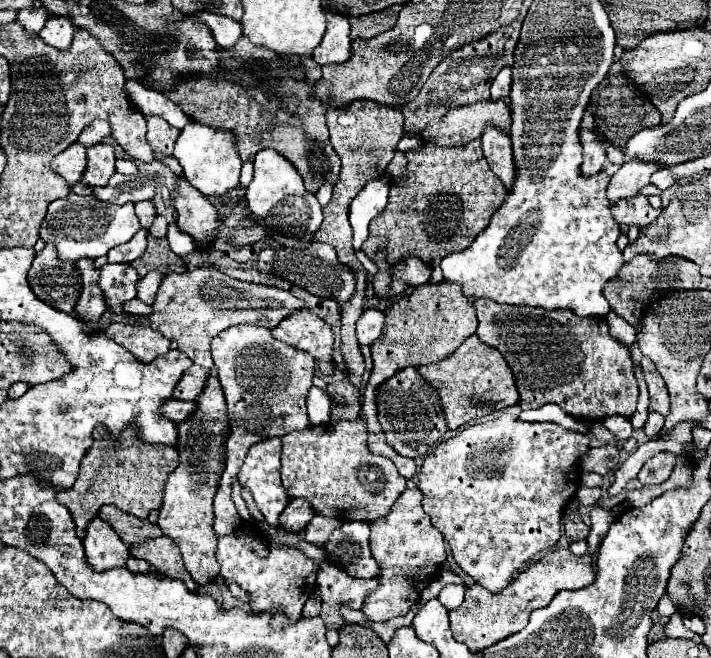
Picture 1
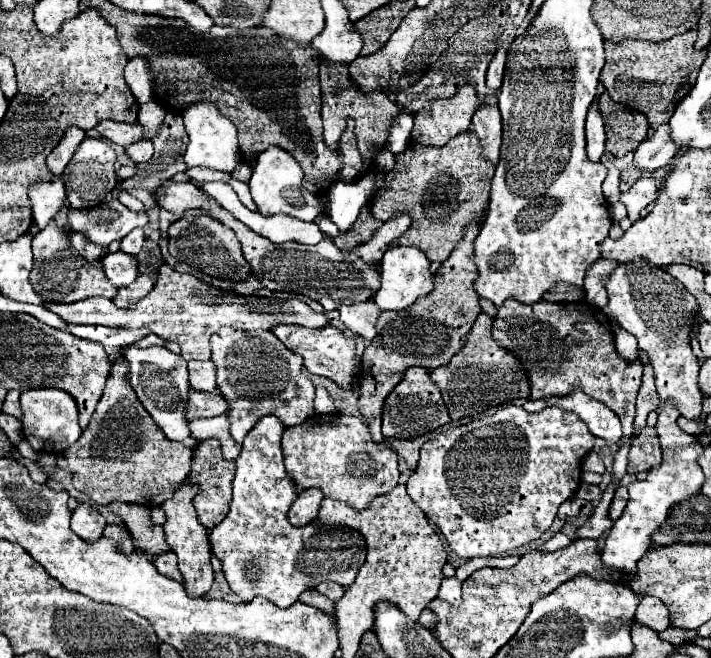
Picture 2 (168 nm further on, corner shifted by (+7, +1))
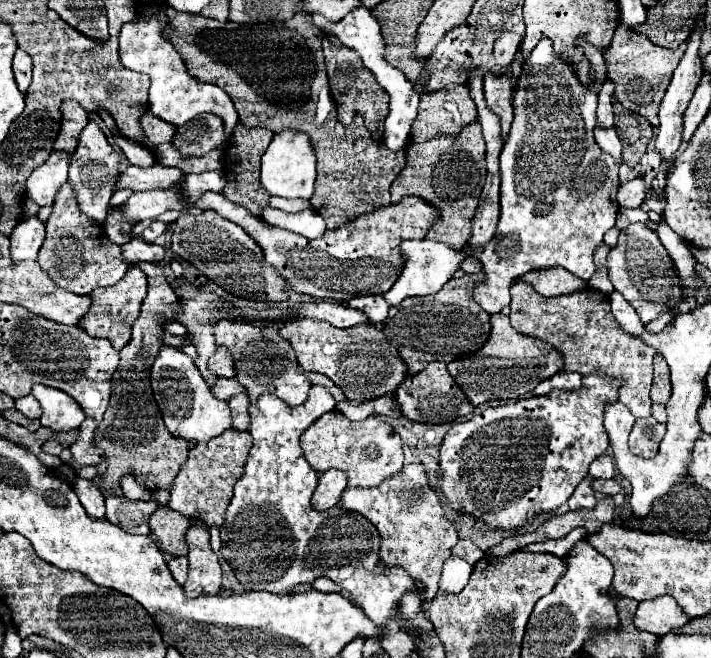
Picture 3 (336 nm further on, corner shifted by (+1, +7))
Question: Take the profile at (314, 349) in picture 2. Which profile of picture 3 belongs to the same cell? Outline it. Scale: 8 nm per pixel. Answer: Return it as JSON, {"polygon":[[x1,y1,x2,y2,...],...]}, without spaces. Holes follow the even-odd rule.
{"polygon":[[301,319,283,325,279,333,293,345,297,361,305,371,327,375,343,389,349,401,365,401,393,393,407,377,405,363,397,355,397,349,389,345,383,331,371,323,337,329,325,321]]}

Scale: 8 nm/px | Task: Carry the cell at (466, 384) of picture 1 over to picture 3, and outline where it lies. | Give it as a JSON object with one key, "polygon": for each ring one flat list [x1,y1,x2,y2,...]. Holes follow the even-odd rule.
{"polygon":[[503,313,491,315,491,335,487,343,473,355,455,359,447,365,449,375,465,393,471,405,481,405,491,399,521,399,529,395,539,381,549,379,563,367,561,355,549,343,517,333]]}

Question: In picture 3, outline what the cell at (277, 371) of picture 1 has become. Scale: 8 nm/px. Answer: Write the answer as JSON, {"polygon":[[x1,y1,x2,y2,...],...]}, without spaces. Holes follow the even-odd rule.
{"polygon":[[219,321,215,325,215,341,221,347,227,347,235,359,235,379,245,387,245,393,249,395,249,401,255,403,259,395,273,393,281,401,285,401,289,407,299,407,305,403,311,381,307,375,299,371,299,363,295,357,295,351,287,339,279,335,279,327,267,325,257,327,249,323,231,323,231,321]]}

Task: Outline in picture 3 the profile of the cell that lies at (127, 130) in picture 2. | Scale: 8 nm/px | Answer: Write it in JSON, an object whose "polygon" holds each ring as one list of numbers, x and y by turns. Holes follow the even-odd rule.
{"polygon":[[145,111,145,113,143,113,143,117,141,117,141,127,143,127,145,137,147,137,151,143,155,143,155,145,171,141,171,137,173,137,173,133,175,133,175,125,171,125,171,123,167,123,167,121,163,121,163,119,155,117,155,115,151,115,151,111]]}

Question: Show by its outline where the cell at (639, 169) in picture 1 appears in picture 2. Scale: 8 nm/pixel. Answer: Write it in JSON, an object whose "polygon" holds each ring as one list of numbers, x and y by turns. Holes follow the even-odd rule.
{"polygon":[[661,125,653,137,645,139,639,149,635,151,635,165,645,171,657,171,659,167,665,167,677,153,681,151,681,145,677,145,671,137,669,125]]}

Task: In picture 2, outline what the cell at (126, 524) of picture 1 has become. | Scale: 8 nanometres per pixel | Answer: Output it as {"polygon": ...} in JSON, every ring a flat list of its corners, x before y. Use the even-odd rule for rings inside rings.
{"polygon":[[111,503,111,509,119,517,123,517,123,523,127,525,129,533,133,533,133,541,137,549,151,555,161,555,171,551,165,541,163,527,151,521,149,507,137,503]]}

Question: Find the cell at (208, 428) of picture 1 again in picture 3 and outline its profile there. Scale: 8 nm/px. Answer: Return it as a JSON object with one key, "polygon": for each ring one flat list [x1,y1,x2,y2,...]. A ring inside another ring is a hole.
{"polygon":[[193,519,193,525,187,529,185,539,189,547,189,575,183,585,185,597,199,597,203,593,215,595,221,587,221,567,217,563,217,555,209,545,209,529]]}

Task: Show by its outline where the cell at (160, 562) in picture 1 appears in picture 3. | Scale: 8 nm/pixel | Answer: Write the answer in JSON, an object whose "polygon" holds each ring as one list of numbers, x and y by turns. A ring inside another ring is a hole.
{"polygon":[[173,557,167,565,169,565,175,581,183,585,185,583,185,577,187,577,187,559,185,557]]}

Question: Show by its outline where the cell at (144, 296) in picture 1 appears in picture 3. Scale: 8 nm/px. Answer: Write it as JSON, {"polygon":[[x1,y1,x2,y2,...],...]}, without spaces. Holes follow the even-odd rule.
{"polygon":[[131,265,127,269,125,277,117,285,95,289,91,293,91,307,89,307,89,311,85,313,85,317,81,319,79,325,91,337,105,337,113,343,113,347,117,351,121,351,131,339,131,325,139,317,139,309,141,309,145,295,147,295,147,275,137,265]]}

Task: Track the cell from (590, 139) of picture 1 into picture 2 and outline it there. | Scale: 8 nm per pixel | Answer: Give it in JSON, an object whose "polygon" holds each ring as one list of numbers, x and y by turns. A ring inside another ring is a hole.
{"polygon":[[597,101,589,107,585,131,587,131,587,155,589,155,589,161,599,161,599,157,605,151,605,127,603,127,603,117,599,113]]}

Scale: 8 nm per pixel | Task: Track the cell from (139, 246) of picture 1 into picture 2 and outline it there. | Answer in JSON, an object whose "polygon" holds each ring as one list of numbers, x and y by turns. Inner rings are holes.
{"polygon":[[133,229,127,237,123,237,121,251,129,253,129,255,137,255,141,251,141,247,143,247,143,241,145,241,143,229]]}

